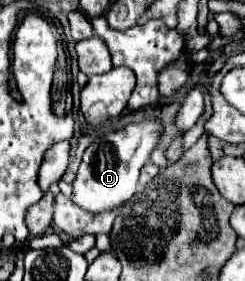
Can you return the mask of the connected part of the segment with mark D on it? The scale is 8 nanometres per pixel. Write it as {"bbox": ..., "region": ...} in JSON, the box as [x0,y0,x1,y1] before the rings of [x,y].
{"bbox":[73,118,161,214],"region":[[[145,118],[139,124],[129,124],[119,132],[109,132],[95,138],[95,142],[85,150],[83,162],[73,180],[73,204],[91,214],[109,212],[125,204],[137,192],[139,170],[149,160],[159,136],[161,124],[153,118]]]}

